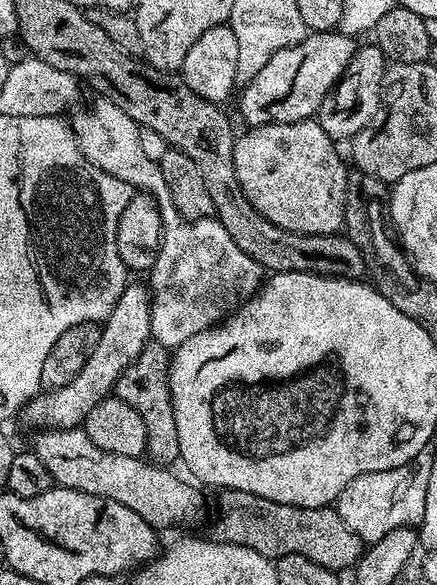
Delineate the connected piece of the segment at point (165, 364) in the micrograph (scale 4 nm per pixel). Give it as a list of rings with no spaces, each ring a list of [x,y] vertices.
[[[152,339],[147,342],[141,355],[137,355],[135,362],[125,367],[113,390],[114,396],[129,403],[129,407],[133,407],[137,415],[141,415],[147,436],[146,456],[159,467],[171,467],[174,461],[180,460],[181,443],[177,443],[177,419],[169,391],[170,370],[171,353],[161,343]]]

